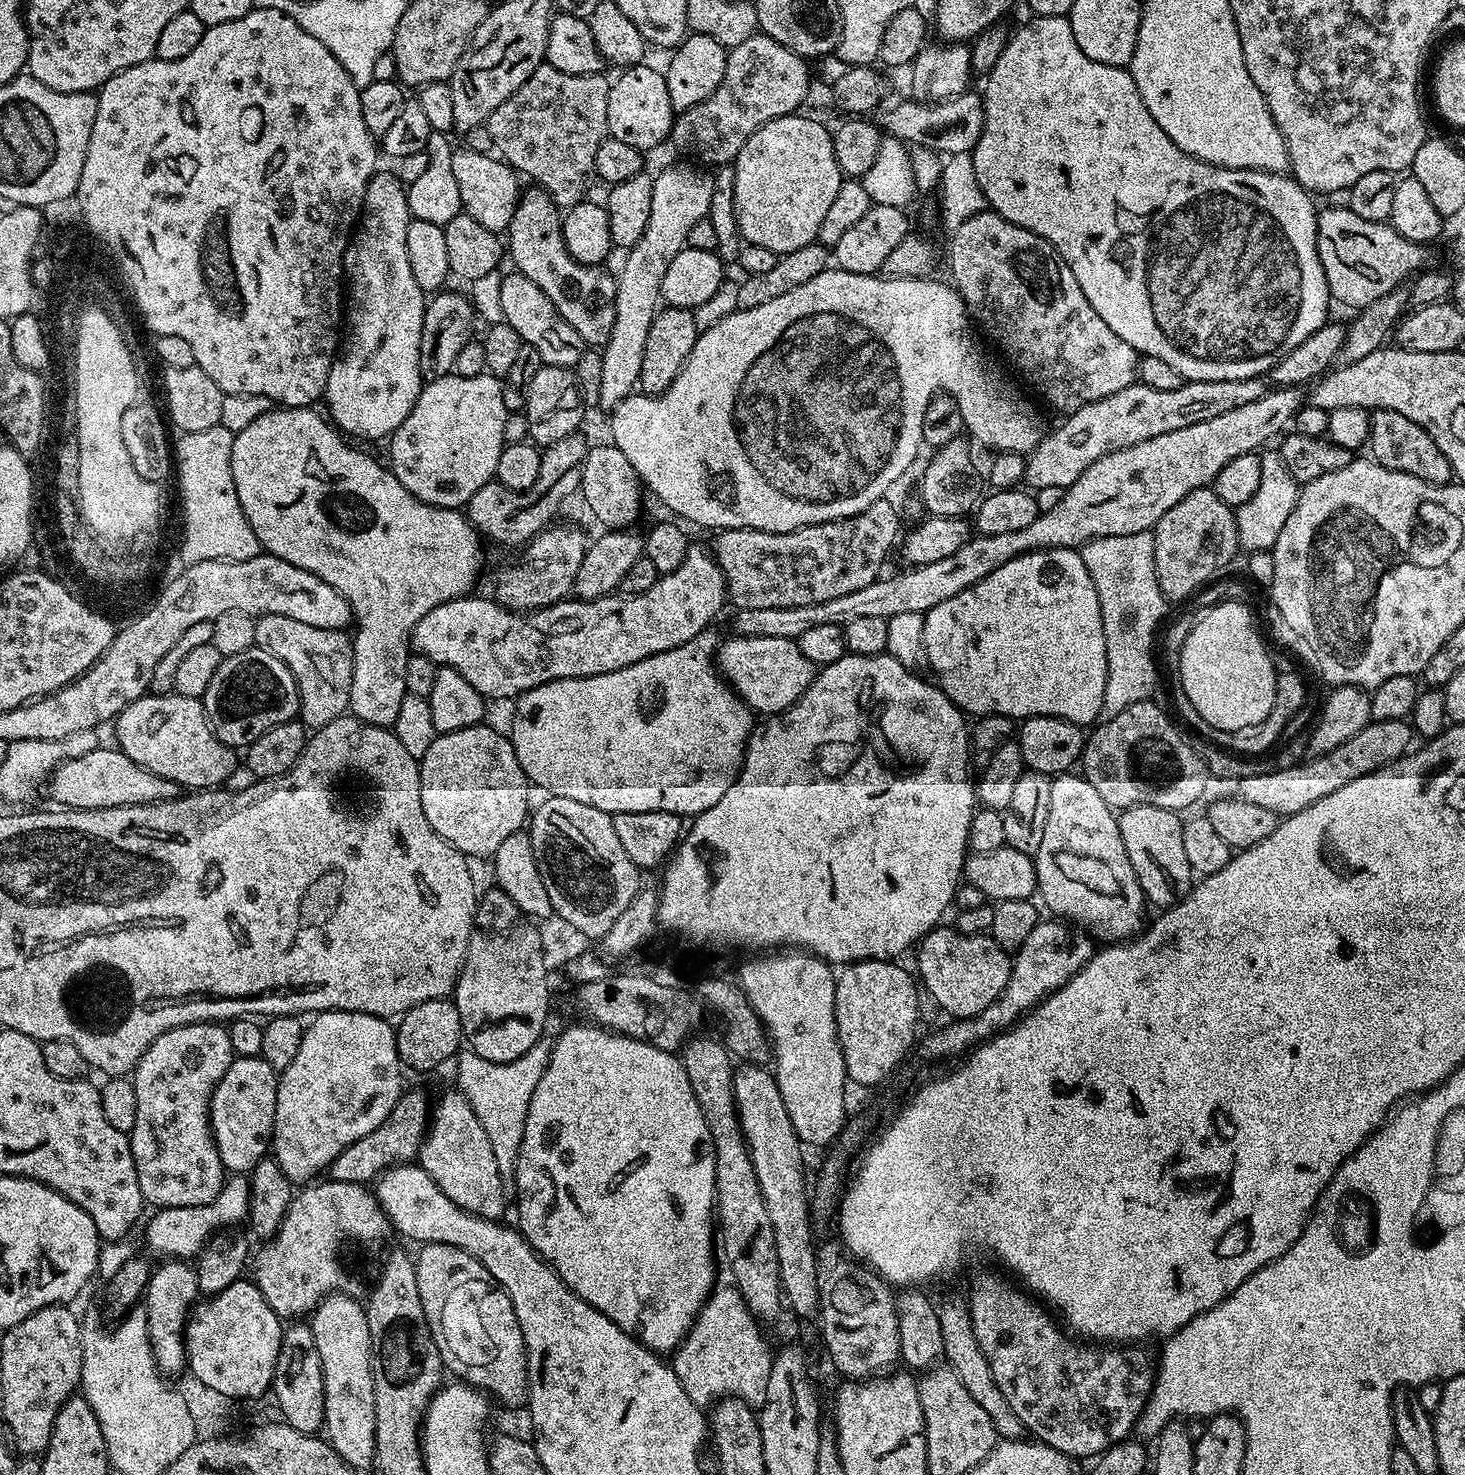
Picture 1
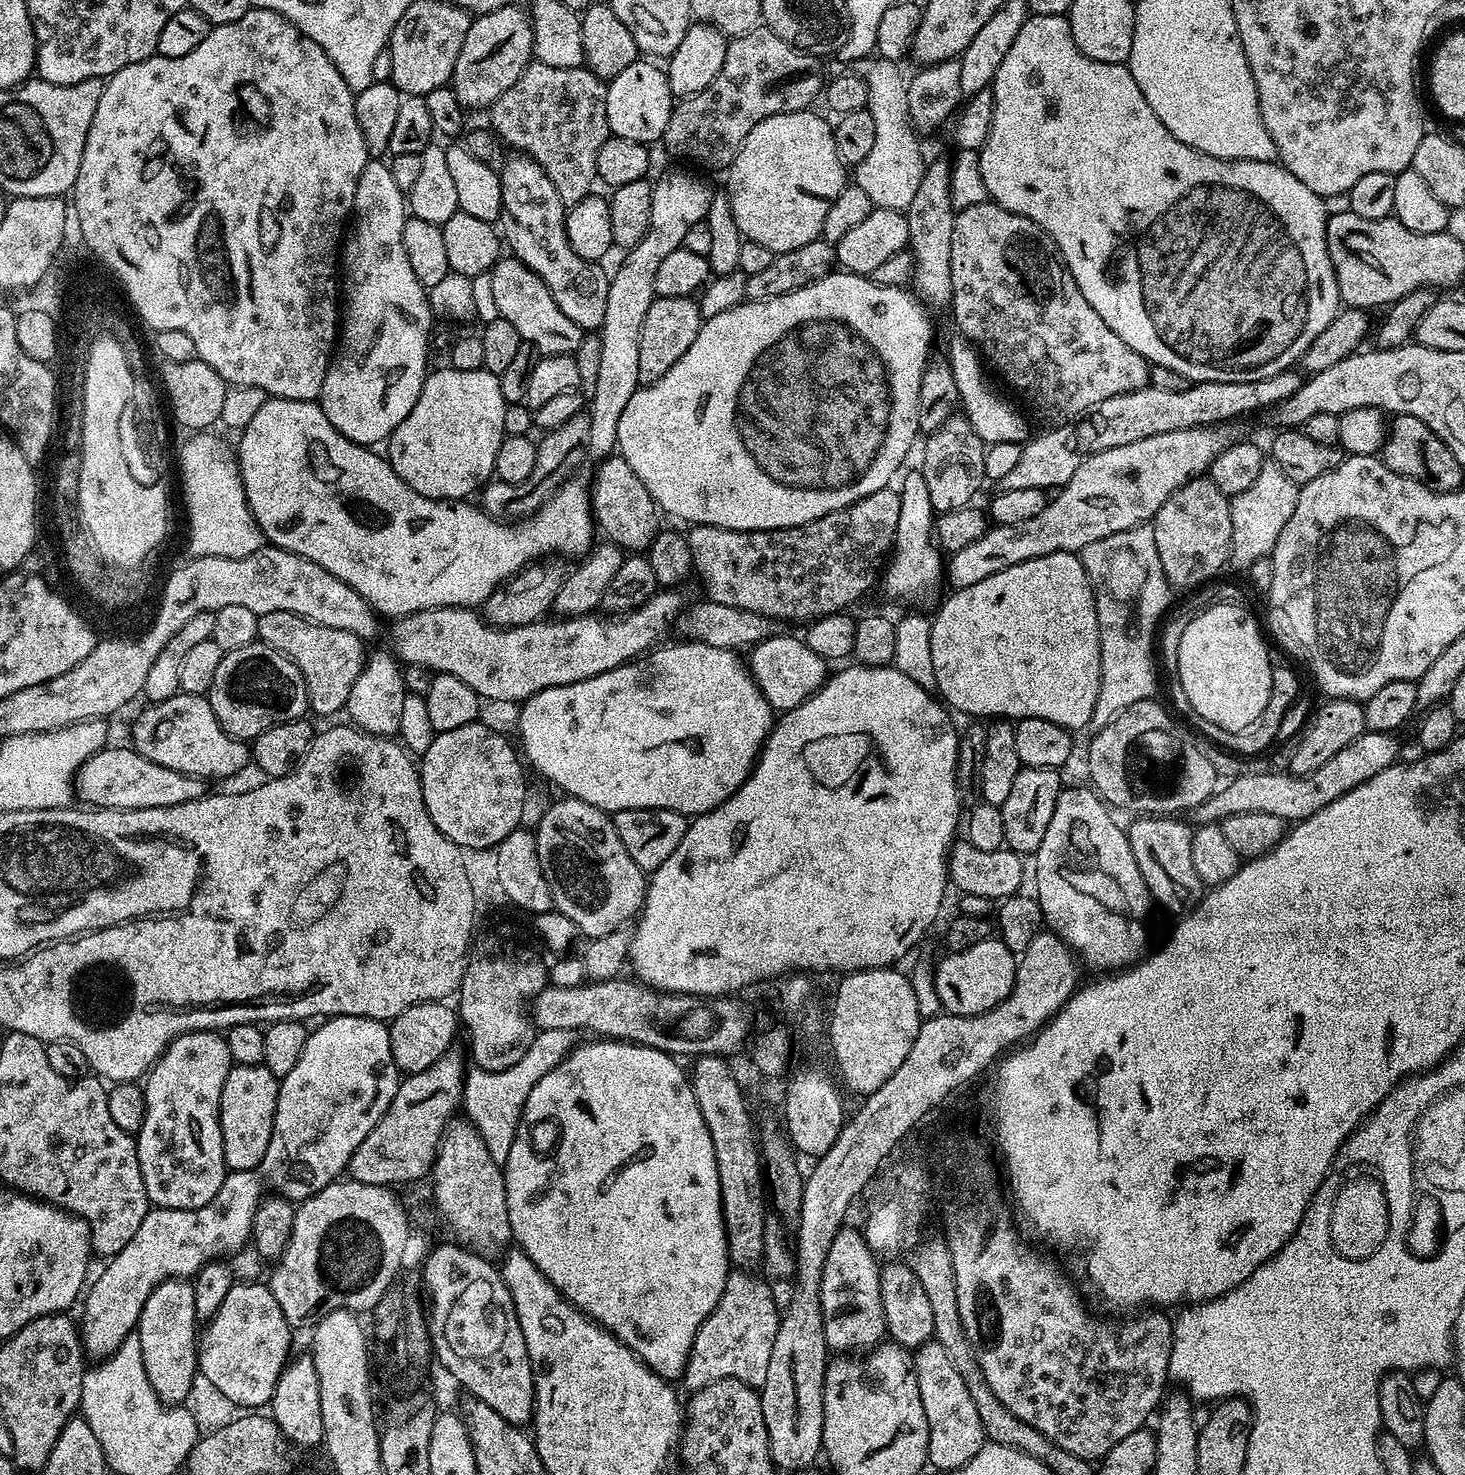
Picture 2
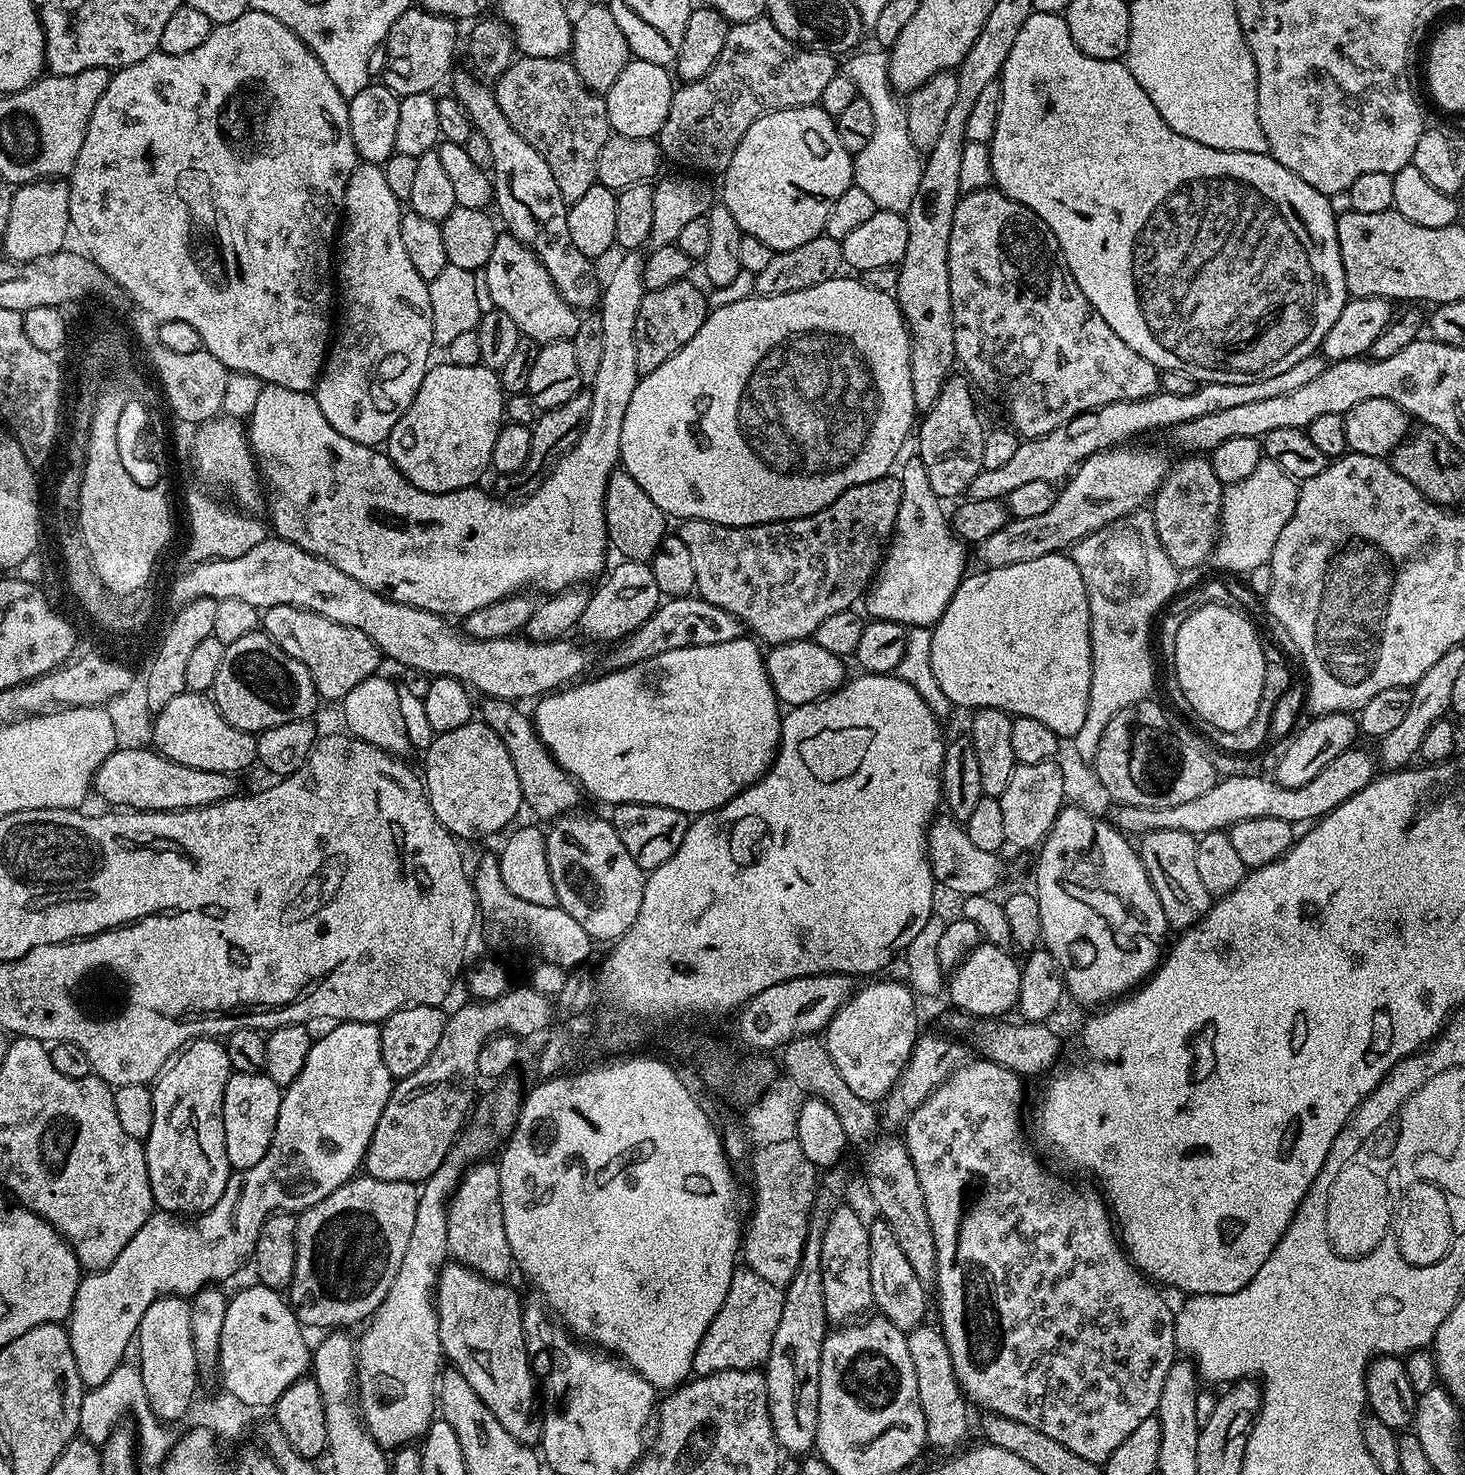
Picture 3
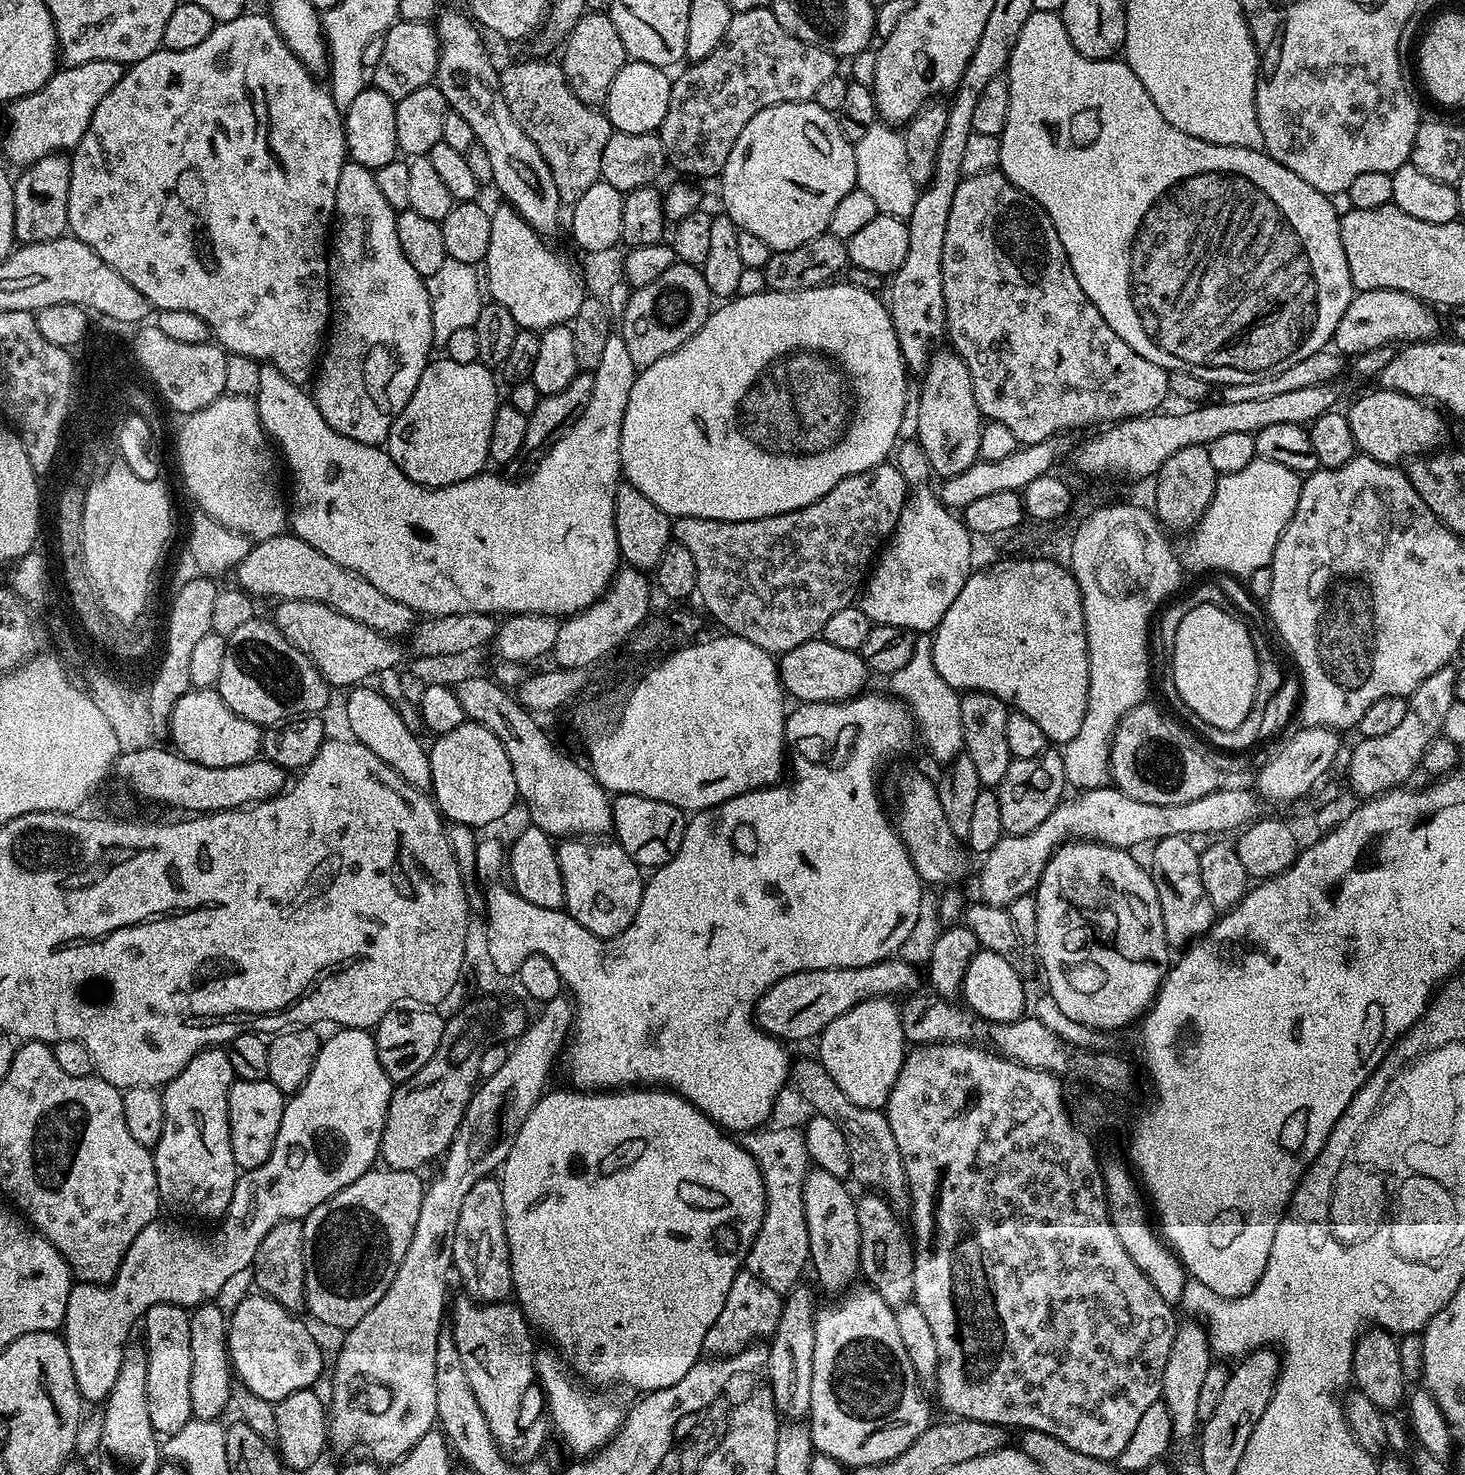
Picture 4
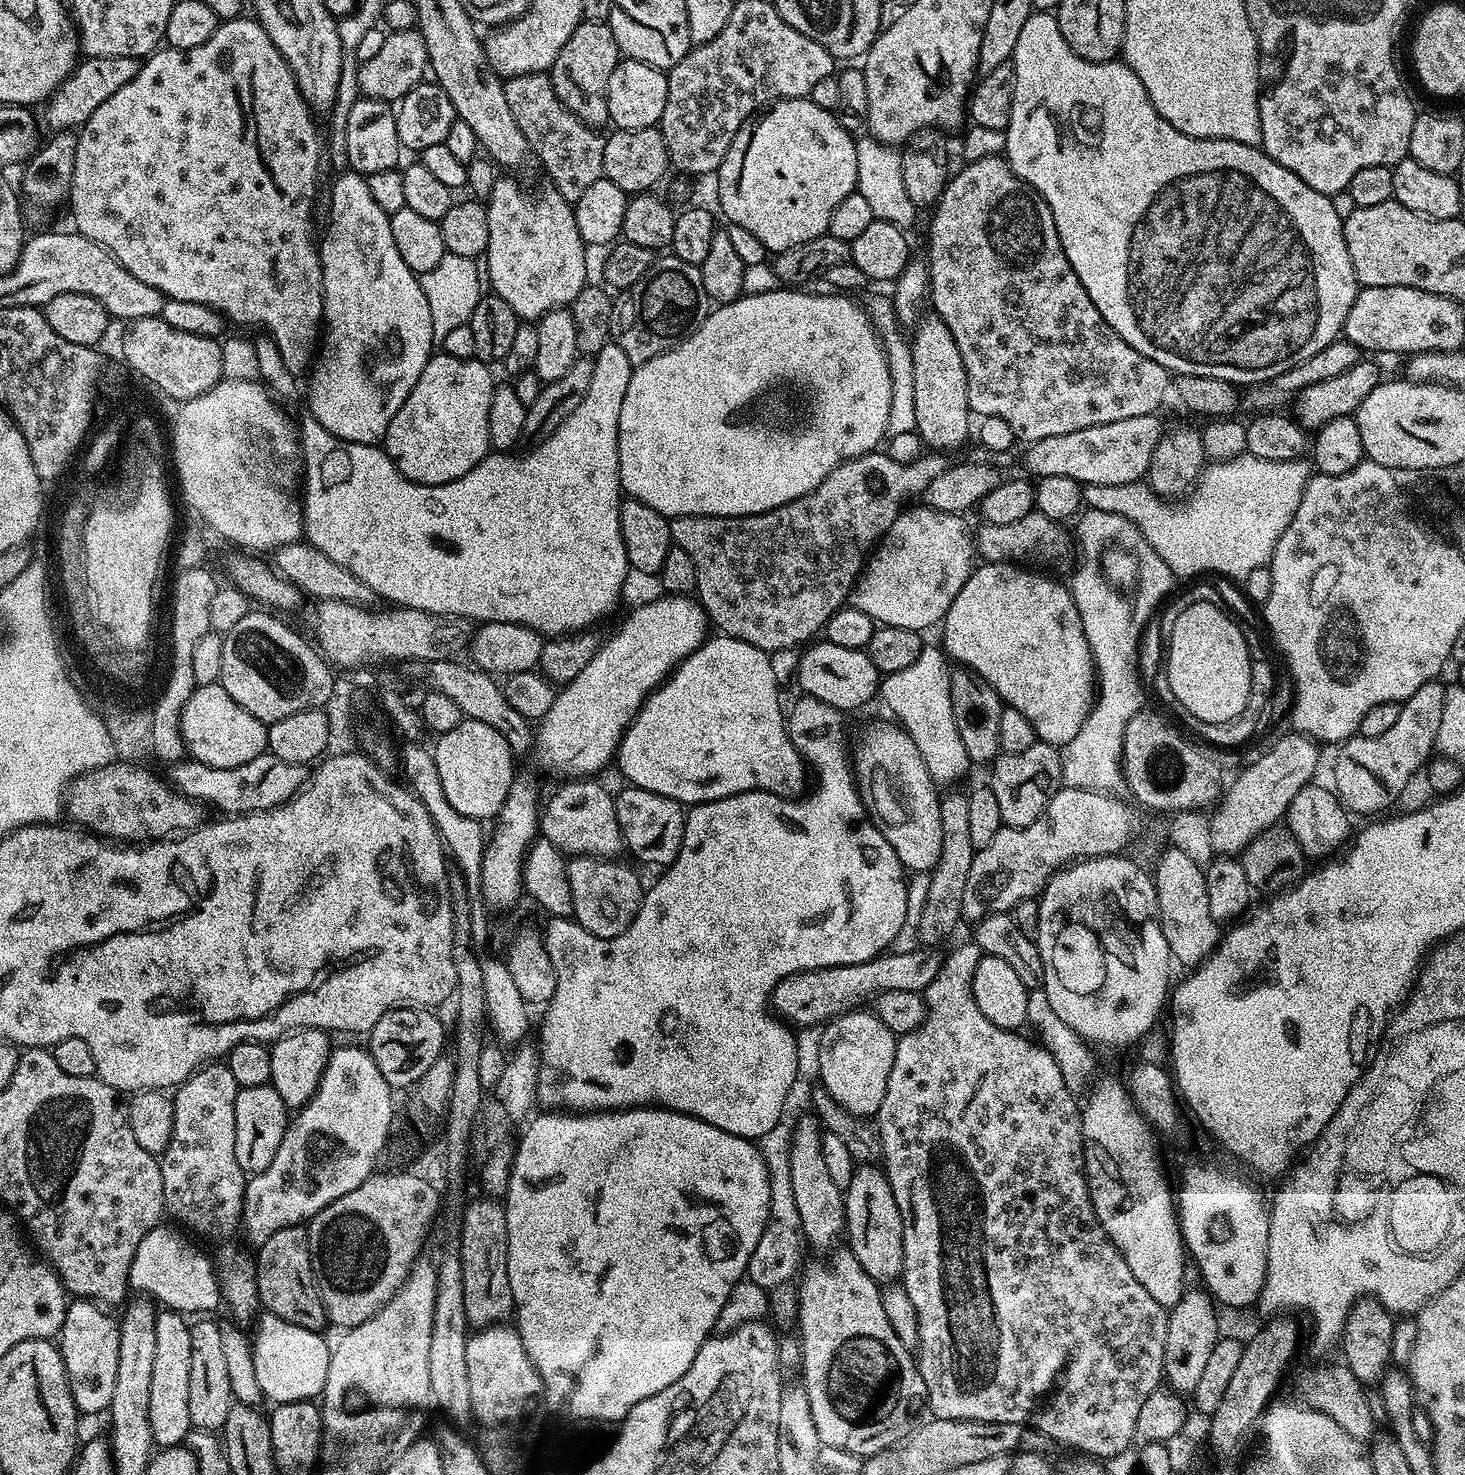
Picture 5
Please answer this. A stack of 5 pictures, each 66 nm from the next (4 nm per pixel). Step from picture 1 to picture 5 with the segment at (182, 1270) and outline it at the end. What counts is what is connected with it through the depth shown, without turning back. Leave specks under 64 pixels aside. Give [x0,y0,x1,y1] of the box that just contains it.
[150,1310,193,1448]

